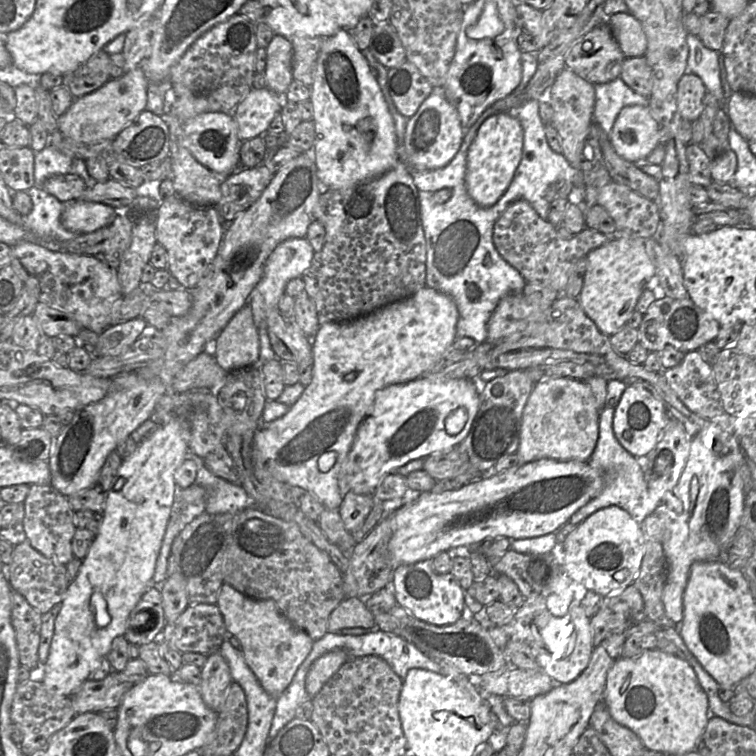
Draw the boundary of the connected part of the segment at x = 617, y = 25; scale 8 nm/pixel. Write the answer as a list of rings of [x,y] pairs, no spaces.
[[[615,13],[608,18],[608,25],[626,58],[644,56],[647,37],[641,23],[631,13]]]

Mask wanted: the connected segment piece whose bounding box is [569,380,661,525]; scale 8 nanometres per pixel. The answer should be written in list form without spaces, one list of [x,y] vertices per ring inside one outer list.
[[[621,380],[608,382],[606,402],[600,413],[598,442],[588,461],[590,466],[604,478],[604,486],[595,498],[571,517],[569,520],[571,524],[579,525],[594,513],[610,506],[619,506],[625,509],[638,523],[641,523],[661,502],[655,499],[655,495],[651,493],[638,460],[619,443],[613,431],[615,409],[626,389],[627,385]]]

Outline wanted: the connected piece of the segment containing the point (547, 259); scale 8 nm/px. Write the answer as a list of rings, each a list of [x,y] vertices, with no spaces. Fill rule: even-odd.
[[[526,200],[512,203],[495,224],[493,241],[500,255],[516,268],[526,282],[542,282],[550,285],[560,295],[564,294],[569,278],[579,260],[589,252],[605,245],[611,236],[585,227],[570,240],[563,239],[557,227],[541,218]]]

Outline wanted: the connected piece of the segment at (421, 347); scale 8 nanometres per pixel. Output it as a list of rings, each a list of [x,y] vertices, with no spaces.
[[[425,286],[413,295],[379,308],[369,314],[348,321],[327,322],[322,324],[315,336],[311,339],[313,355],[312,381],[285,415],[270,423],[264,424],[256,432],[253,442],[254,460],[257,463],[263,464],[277,480],[292,486],[298,486],[306,492],[311,493],[326,509],[338,510],[343,501],[343,496],[340,493],[338,485],[339,473],[353,445],[354,436],[358,427],[374,404],[376,393],[390,385],[406,383],[427,373],[443,355],[453,349],[453,343],[457,339],[456,326],[458,318],[458,309],[452,298],[433,288]]]

